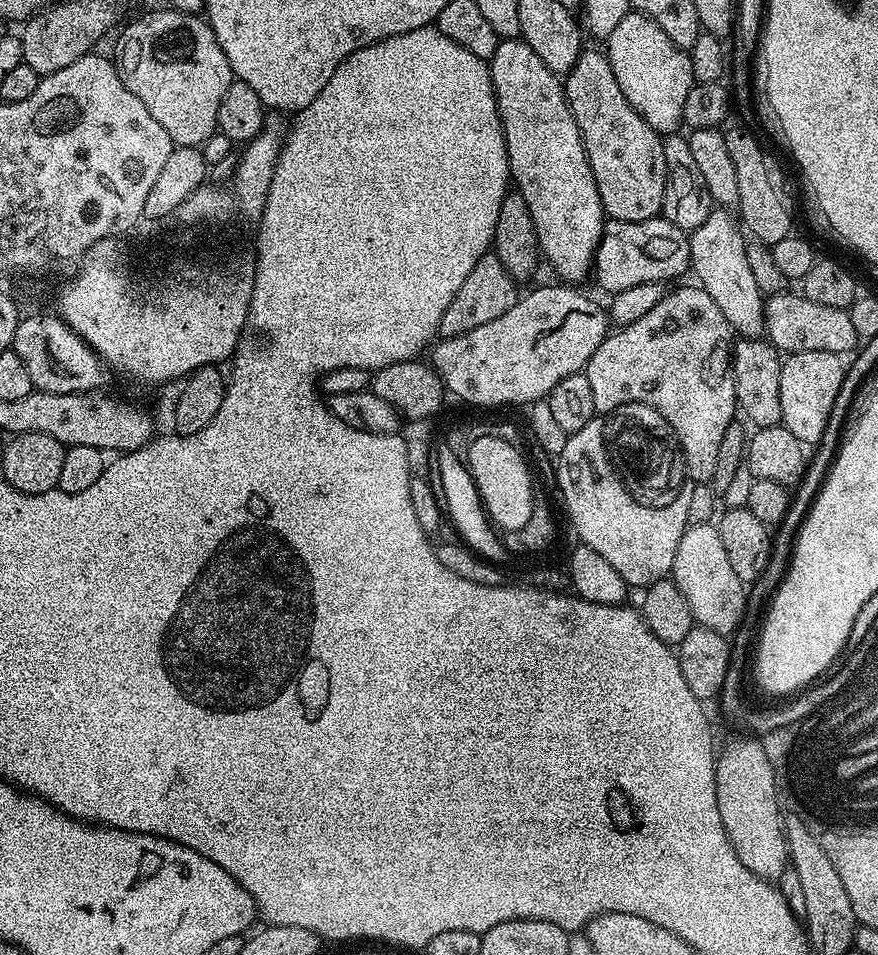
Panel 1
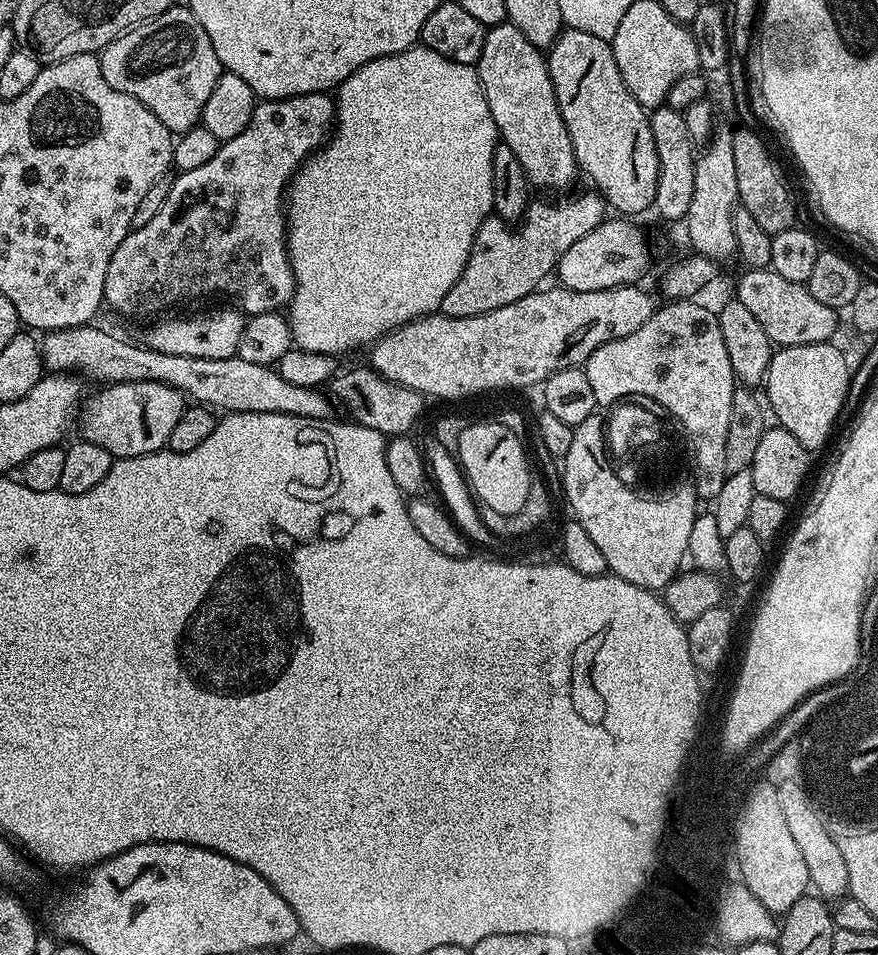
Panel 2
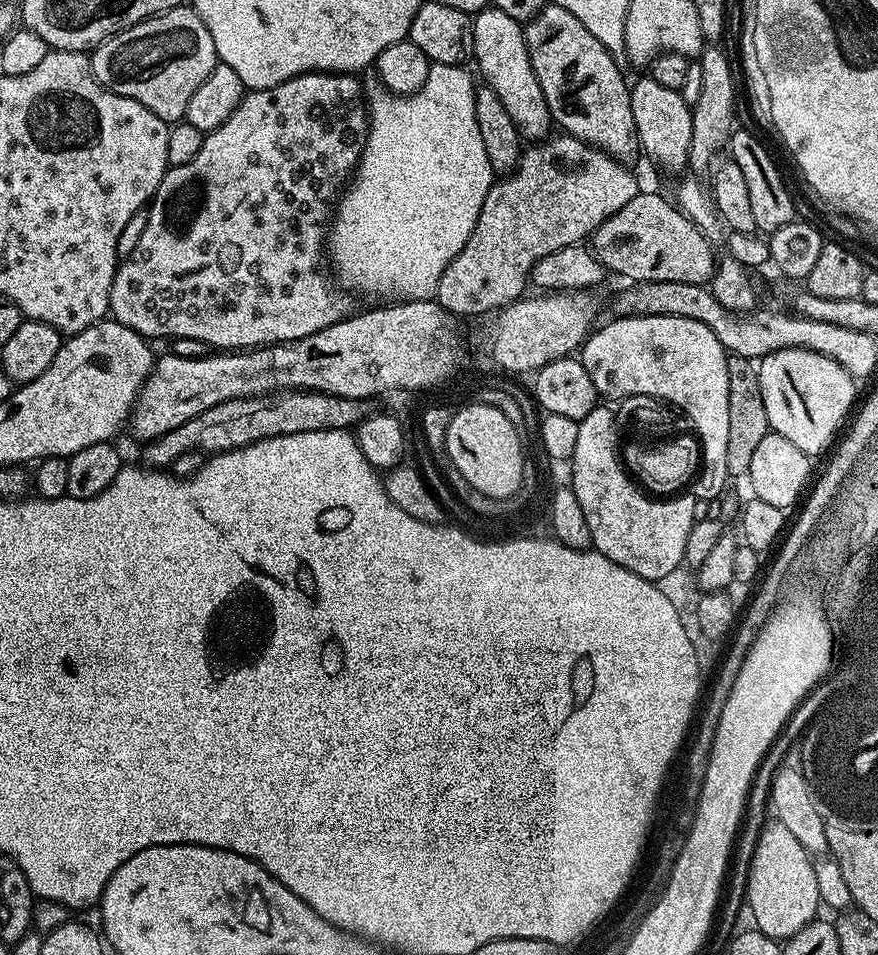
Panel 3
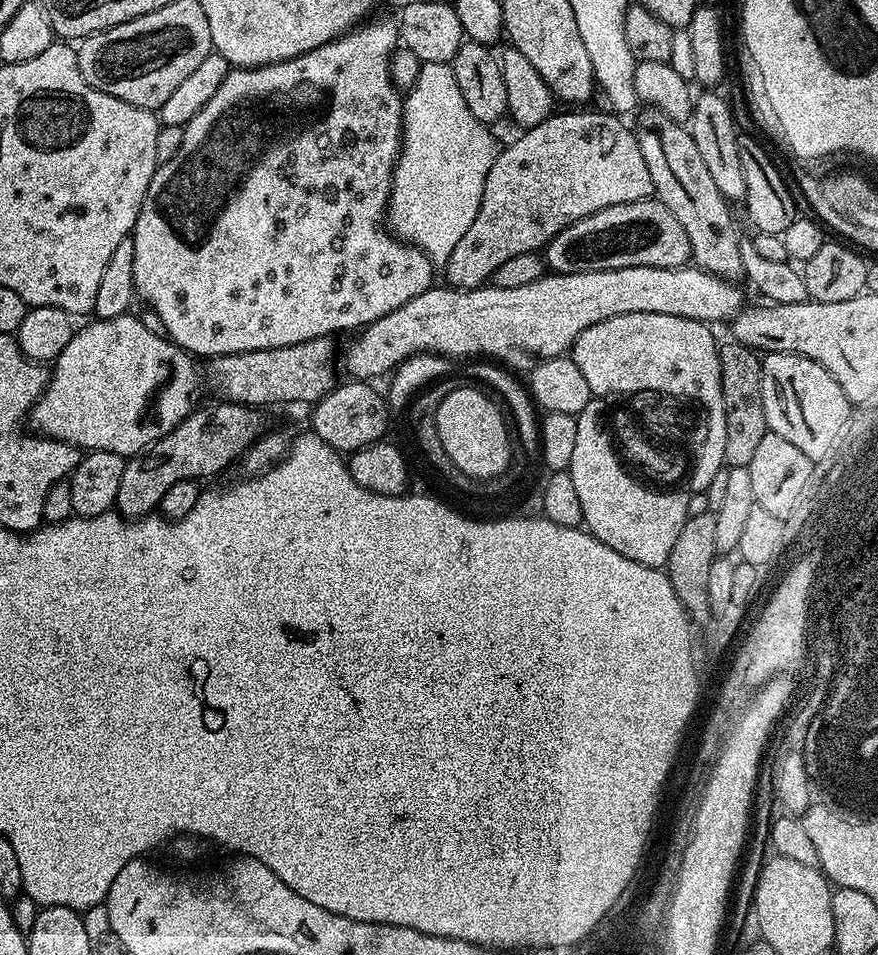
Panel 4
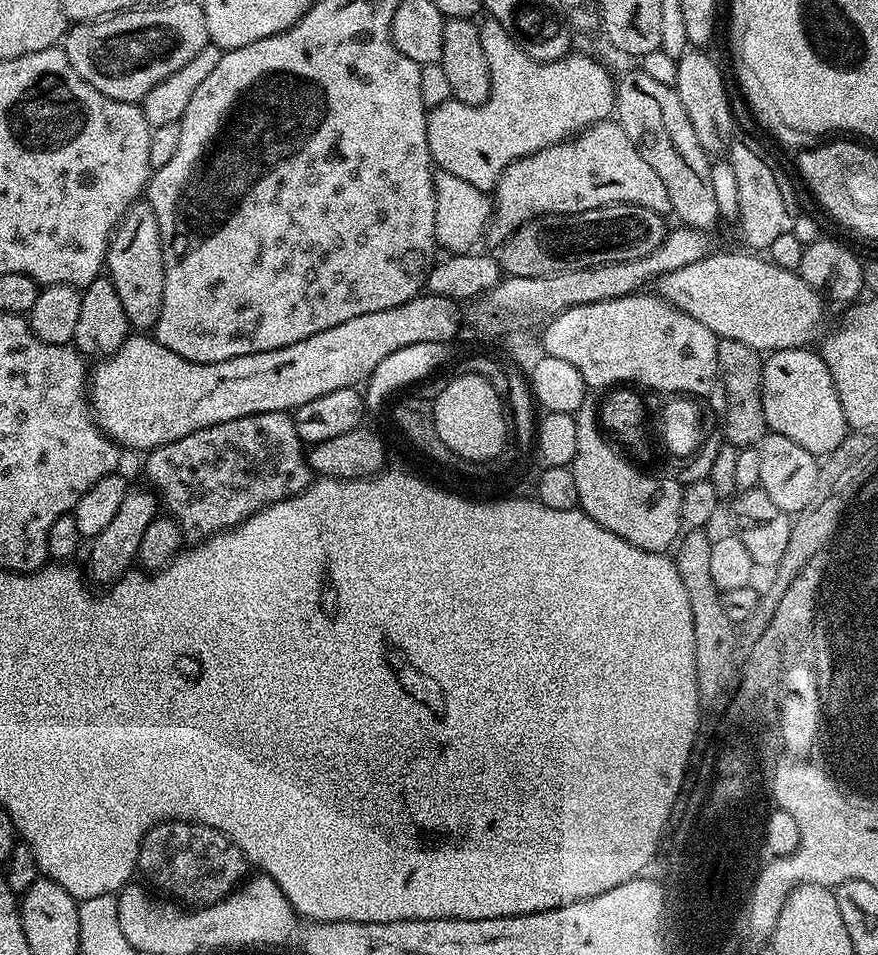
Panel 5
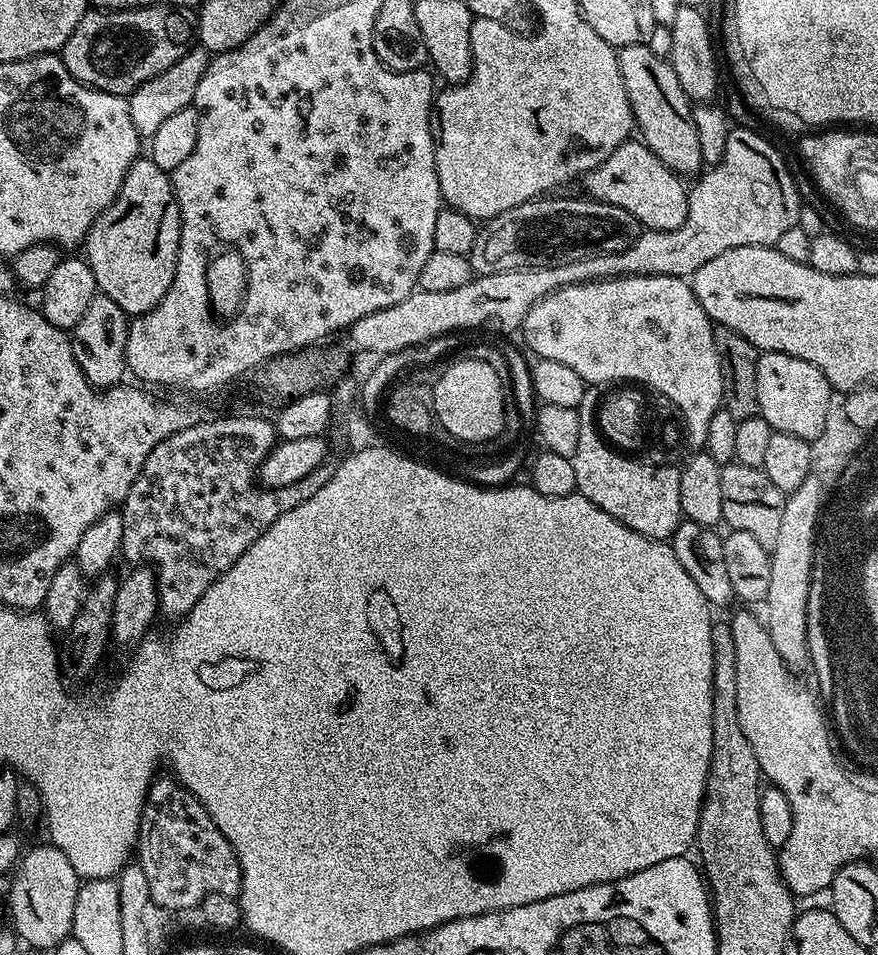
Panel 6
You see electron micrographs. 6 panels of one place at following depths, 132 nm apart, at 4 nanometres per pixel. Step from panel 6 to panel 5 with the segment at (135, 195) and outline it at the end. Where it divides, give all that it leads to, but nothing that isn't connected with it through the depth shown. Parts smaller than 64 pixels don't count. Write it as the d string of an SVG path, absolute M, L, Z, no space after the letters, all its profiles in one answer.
M146 202L133 204L113 232L106 270L118 291L129 325L140 332L151 331L161 316L165 276L158 222Z

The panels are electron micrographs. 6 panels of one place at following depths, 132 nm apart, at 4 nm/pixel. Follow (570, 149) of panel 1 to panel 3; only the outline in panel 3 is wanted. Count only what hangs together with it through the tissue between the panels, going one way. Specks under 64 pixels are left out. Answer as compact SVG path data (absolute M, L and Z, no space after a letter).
M483 8L472 16L472 56L480 67L480 76L487 87L498 94L498 102L506 106L506 114L514 118L514 126L528 142L539 142L553 131L554 121L546 106L542 86L530 66L530 54L526 50L521 21L510 18L506 10Z

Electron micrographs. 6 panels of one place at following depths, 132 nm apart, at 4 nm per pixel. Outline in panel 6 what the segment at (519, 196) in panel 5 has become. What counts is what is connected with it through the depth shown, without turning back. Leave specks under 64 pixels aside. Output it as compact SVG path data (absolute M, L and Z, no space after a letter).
M629 138L619 144L602 162L583 177L582 185L589 197L601 200L604 204L613 204L630 214L645 229L653 232L669 232L678 230L682 222L686 222L688 213L689 189L679 175L666 167L655 154L639 139Z

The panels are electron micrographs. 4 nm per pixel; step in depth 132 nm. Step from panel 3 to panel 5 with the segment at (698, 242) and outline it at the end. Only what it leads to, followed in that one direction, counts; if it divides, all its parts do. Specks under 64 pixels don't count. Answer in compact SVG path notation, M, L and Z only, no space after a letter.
M611 204L573 216L542 216L522 225L509 240L499 245L500 267L509 276L534 278L562 274L566 270L630 262L662 246L670 231L664 220L661 213L633 204Z

